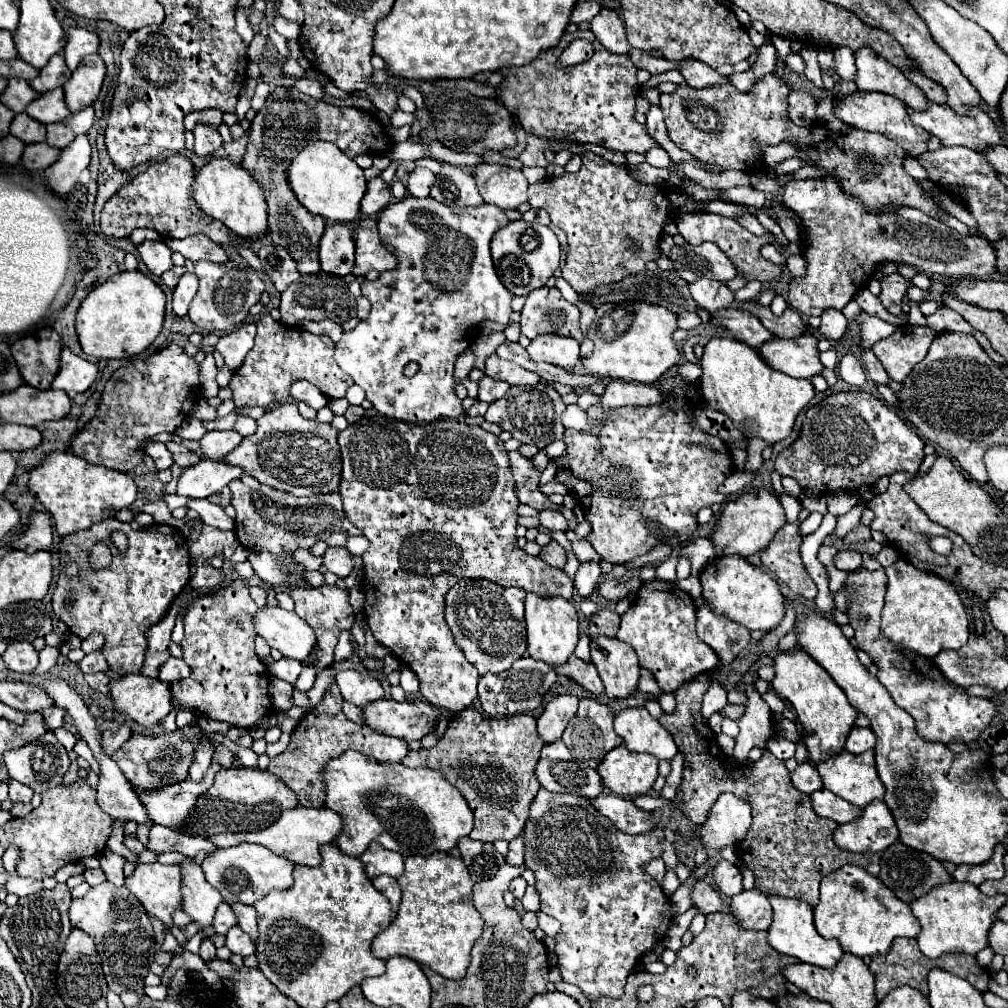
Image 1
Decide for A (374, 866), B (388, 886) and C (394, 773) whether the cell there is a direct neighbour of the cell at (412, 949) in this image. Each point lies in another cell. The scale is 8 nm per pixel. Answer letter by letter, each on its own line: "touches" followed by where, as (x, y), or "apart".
A: touches (404, 867)
B: touches (400, 897)
C: touches (428, 855)

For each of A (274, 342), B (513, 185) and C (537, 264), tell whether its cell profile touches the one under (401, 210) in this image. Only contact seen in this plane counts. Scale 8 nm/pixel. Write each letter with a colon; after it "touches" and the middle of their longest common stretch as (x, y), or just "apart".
A: touches (340, 367)
B: touches (495, 205)
C: touches (493, 262)

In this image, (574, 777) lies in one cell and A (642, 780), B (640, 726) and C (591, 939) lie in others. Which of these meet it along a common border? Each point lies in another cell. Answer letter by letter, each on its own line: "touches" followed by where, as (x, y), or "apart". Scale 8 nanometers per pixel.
A: touches (600, 777)
B: apart
C: touches (565, 792)

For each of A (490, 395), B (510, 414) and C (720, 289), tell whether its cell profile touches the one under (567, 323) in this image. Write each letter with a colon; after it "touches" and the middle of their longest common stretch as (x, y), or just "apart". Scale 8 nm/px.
A: apart
B: apart
C: apart

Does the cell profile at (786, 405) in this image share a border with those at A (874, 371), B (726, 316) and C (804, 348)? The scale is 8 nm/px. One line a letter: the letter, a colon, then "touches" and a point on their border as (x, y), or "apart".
A: apart
B: touches (744, 343)
C: touches (778, 369)

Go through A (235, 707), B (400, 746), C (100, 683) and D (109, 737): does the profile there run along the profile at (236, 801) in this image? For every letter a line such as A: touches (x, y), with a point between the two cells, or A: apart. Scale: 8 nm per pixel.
A: apart
B: touches (285, 784)
C: apart
D: apart

